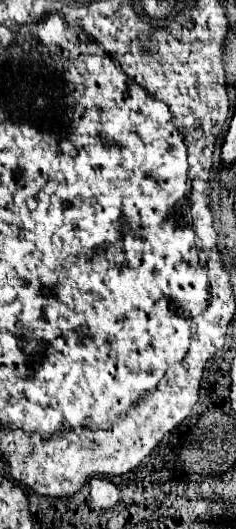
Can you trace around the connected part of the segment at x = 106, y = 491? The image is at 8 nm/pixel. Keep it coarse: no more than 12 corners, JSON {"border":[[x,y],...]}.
{"border":[[103,478],[89,480],[89,506],[111,508],[119,488]]}

